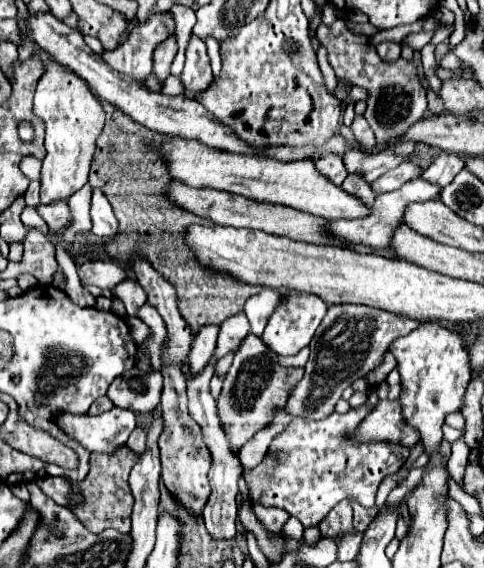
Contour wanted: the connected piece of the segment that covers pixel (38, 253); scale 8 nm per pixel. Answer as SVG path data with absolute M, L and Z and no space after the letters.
M29 230L23 246L25 246L23 260L17 262L21 272L35 276L41 286L51 284L57 272L53 244L39 230Z

